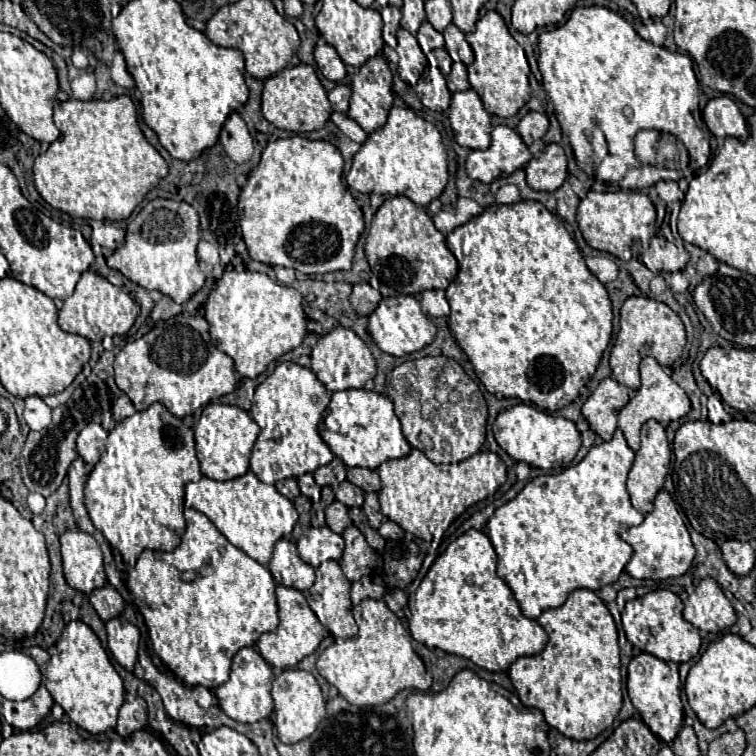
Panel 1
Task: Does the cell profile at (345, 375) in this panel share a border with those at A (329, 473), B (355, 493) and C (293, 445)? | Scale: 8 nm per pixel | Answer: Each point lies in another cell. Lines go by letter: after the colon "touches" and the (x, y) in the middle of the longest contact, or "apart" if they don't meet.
A: apart
B: apart
C: touches (320, 381)

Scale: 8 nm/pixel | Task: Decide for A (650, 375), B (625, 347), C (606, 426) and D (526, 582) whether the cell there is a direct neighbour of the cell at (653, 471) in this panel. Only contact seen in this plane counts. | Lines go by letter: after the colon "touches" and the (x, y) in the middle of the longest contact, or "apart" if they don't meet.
A: touches (642, 425)
B: apart
C: apart
D: touches (628, 491)

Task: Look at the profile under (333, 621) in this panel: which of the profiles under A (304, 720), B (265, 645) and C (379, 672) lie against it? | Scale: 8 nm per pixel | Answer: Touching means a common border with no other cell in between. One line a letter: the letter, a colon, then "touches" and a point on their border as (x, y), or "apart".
A: apart
B: touches (314, 612)
C: touches (356, 624)

